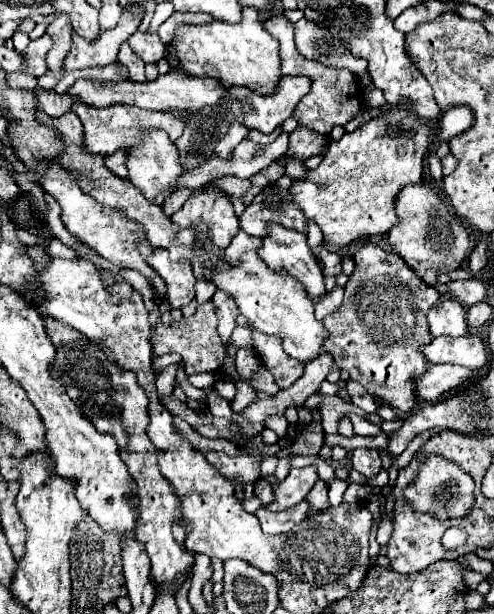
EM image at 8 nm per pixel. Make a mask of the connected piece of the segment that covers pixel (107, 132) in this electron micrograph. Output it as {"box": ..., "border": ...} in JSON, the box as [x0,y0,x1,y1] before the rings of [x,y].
{"box":[73,101,185,155],"border":[[[77,101],[73,105],[73,111],[79,115],[79,119],[85,127],[85,147],[87,147],[87,151],[101,153],[101,155],[111,155],[119,149],[133,147],[143,139],[143,135],[147,131],[153,131],[153,129],[163,129],[169,135],[169,139],[175,143],[183,135],[183,129],[185,129],[185,121],[167,113],[167,111],[153,113],[153,111],[143,111],[143,109],[137,109],[137,107],[129,107],[129,105],[127,107],[125,105],[113,105],[113,107],[97,109],[97,107],[91,107],[91,105],[81,103],[81,101]]]}

